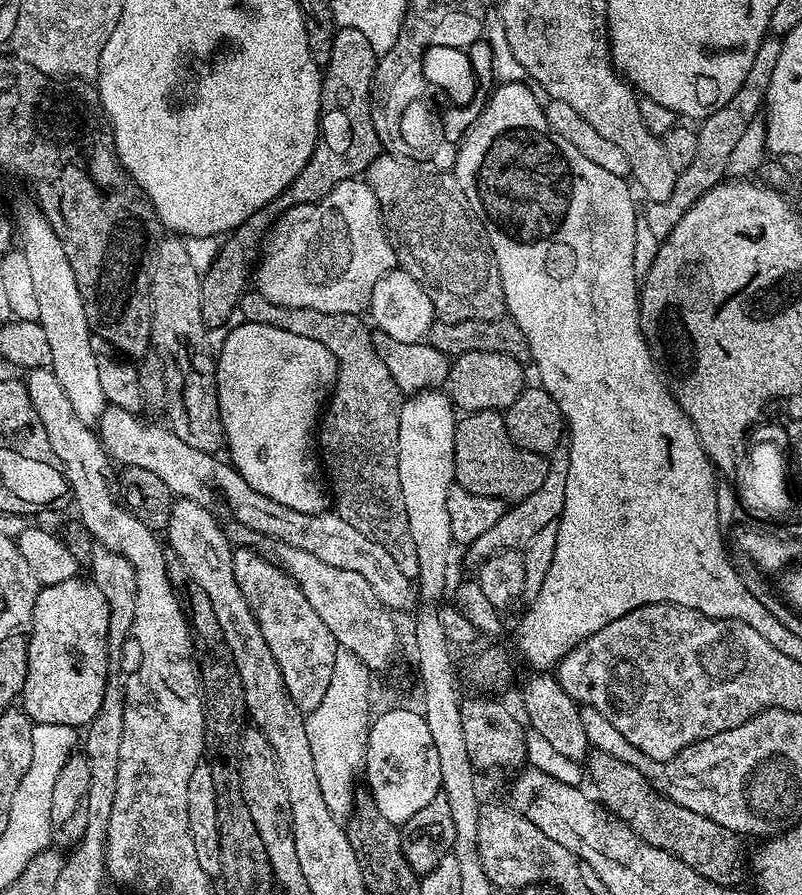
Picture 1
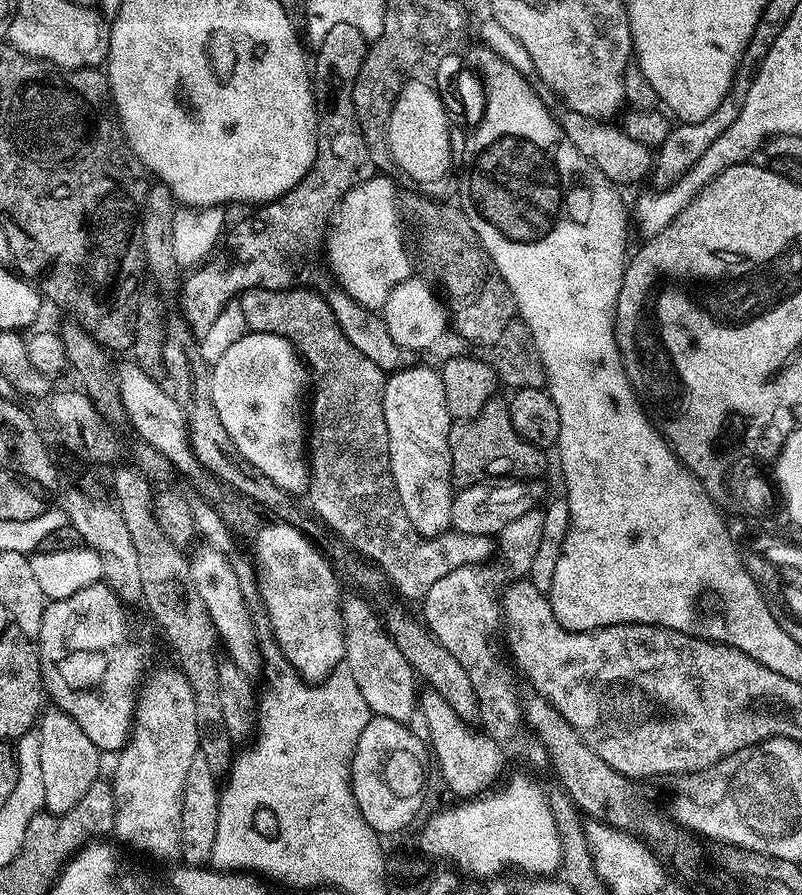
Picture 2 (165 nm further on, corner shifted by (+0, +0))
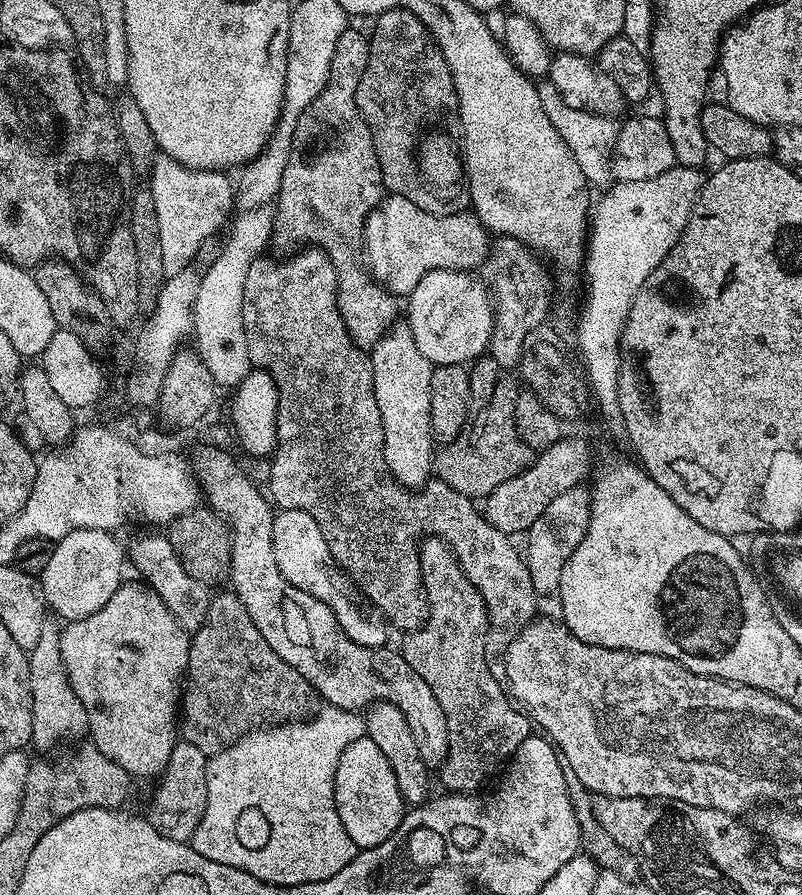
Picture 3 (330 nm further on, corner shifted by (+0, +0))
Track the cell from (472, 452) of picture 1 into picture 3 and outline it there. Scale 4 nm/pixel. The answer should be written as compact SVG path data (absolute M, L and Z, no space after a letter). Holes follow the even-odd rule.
M490 354L479 357L471 365L468 377L472 391L468 421L454 442L443 445L435 453L434 472L437 477L440 475L444 488L453 488L463 496L487 498L502 482L510 482L510 478L532 467L534 450L522 442L514 422L514 406L521 393L516 388L517 377Z

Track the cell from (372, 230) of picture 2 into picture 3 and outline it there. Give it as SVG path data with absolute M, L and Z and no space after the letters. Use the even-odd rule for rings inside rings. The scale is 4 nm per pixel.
M385 195L364 223L363 251L373 278L397 298L412 295L414 286L439 268L476 270L488 258L490 233L471 211L435 216L415 204L412 196Z

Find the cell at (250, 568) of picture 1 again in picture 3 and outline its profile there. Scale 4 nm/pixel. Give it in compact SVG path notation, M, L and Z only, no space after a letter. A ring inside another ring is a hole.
M279 509L273 515L274 522L274 559L278 561L278 570L298 590L306 590L314 598L326 602L330 610L338 618L346 638L350 638L358 646L367 648L382 648L389 643L388 632L390 628L383 619L375 618L371 620L368 616L363 616L358 609L352 605L352 600L332 581L332 576L328 573L330 557L328 554L328 543L314 518L306 514L306 510L286 510Z

